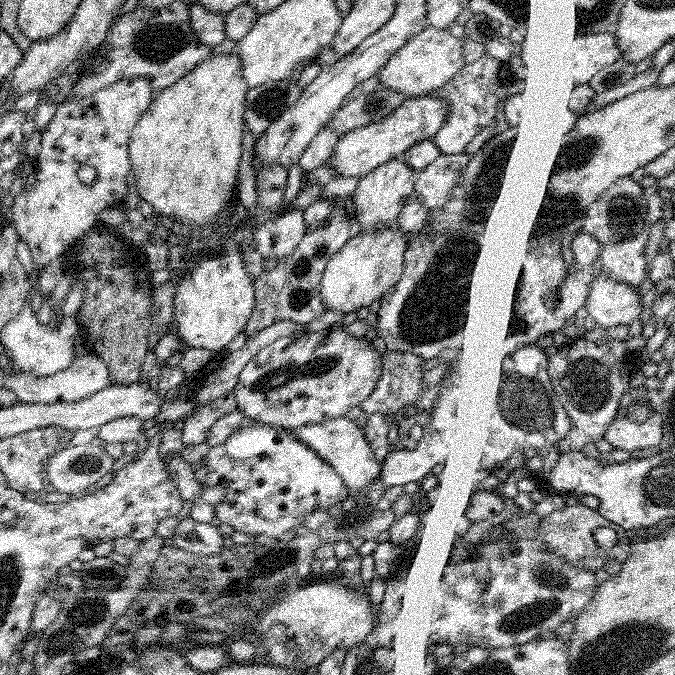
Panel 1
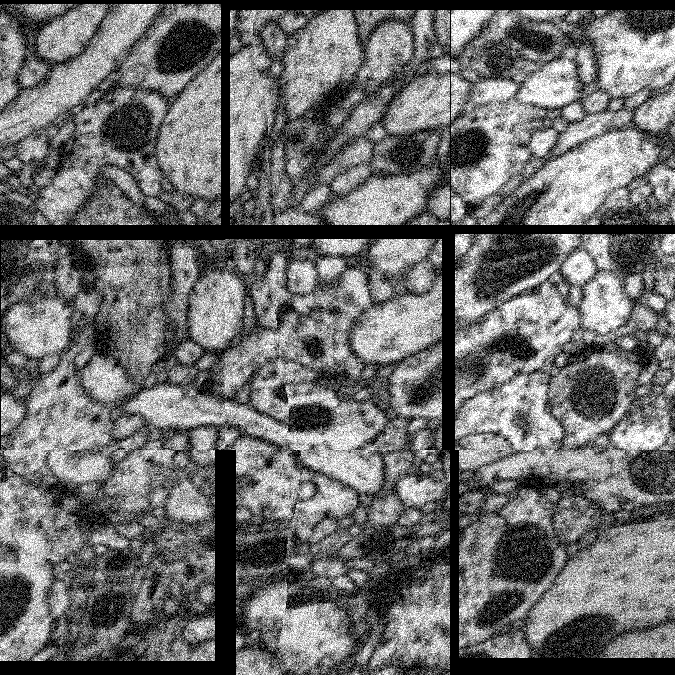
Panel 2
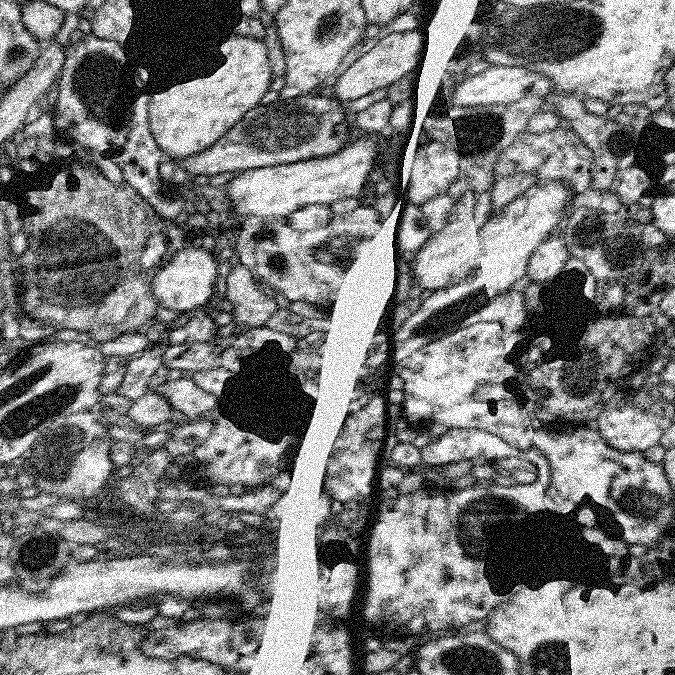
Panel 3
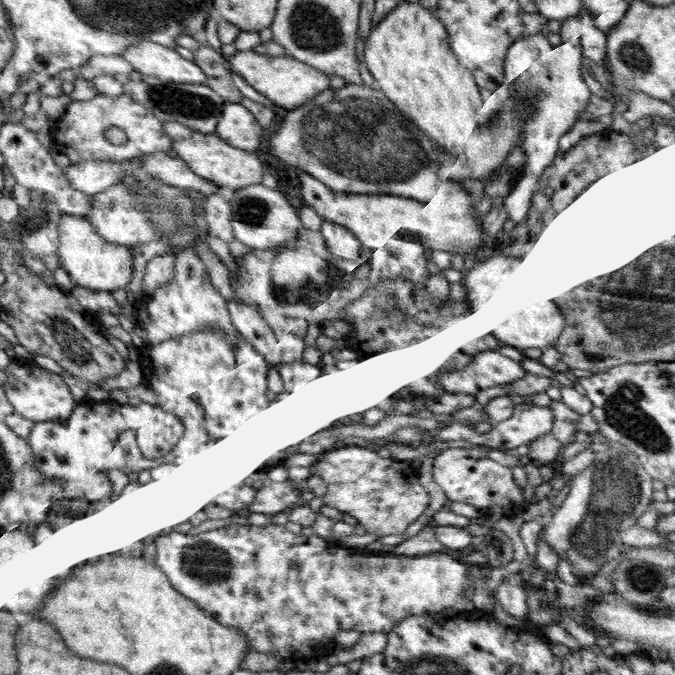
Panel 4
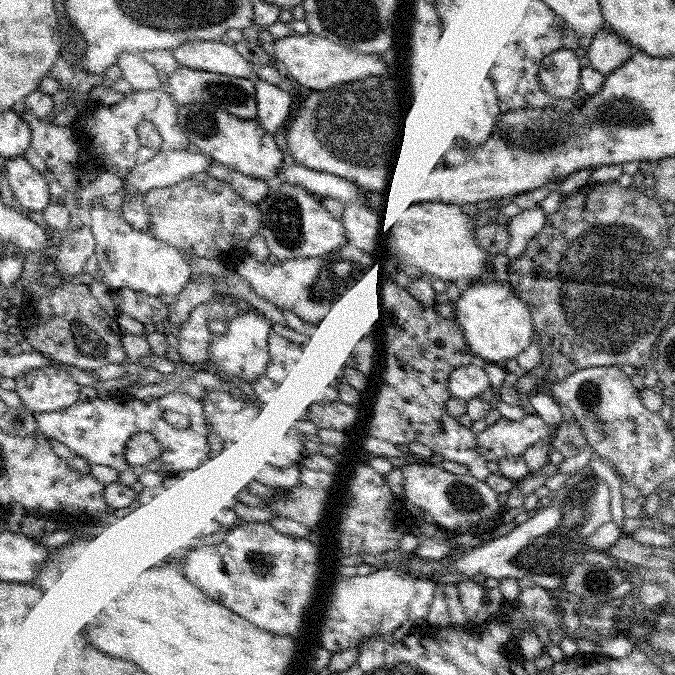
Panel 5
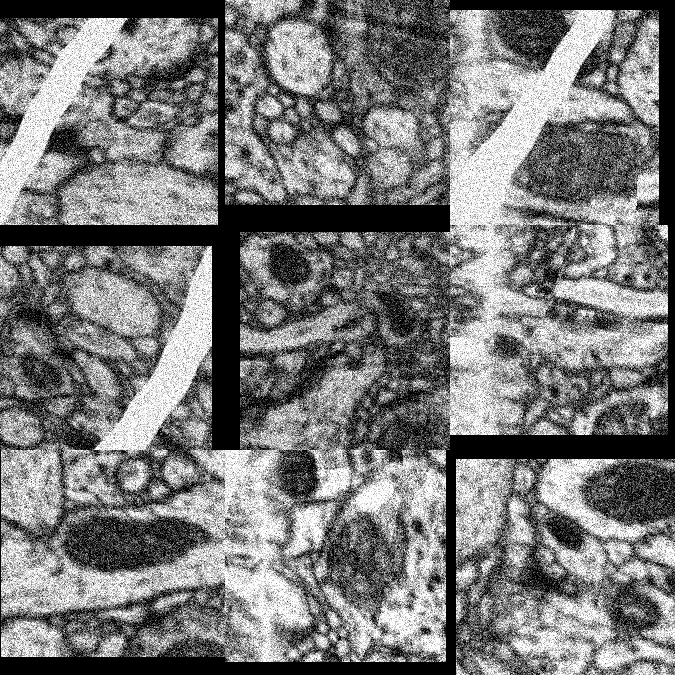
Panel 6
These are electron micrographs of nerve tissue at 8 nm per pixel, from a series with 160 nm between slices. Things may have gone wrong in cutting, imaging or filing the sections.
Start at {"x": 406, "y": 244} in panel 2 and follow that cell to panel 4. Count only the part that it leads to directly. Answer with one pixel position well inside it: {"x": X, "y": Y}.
{"x": 230, "y": 167}

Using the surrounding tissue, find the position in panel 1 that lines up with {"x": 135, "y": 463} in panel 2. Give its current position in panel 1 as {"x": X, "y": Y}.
{"x": 132, "y": 485}

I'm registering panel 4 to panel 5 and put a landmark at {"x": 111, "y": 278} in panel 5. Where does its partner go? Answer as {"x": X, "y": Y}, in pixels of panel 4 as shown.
{"x": 79, "y": 274}

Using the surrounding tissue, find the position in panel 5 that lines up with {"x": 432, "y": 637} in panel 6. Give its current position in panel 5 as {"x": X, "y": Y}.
{"x": 432, "y": 434}

